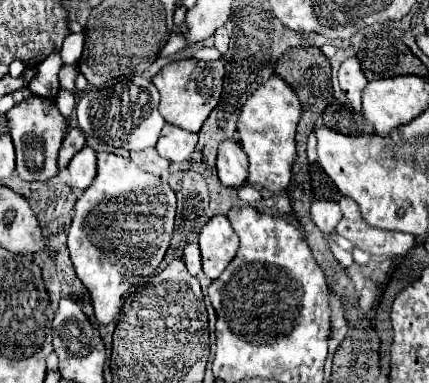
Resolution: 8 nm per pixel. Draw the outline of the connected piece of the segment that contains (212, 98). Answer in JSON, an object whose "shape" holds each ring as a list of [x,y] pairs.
{"shape":[[[182,59],[176,63],[168,63],[162,71],[152,77],[152,83],[160,91],[160,115],[186,131],[198,133],[210,111],[218,105],[222,93],[224,79],[224,61],[198,61],[198,59]]]}

